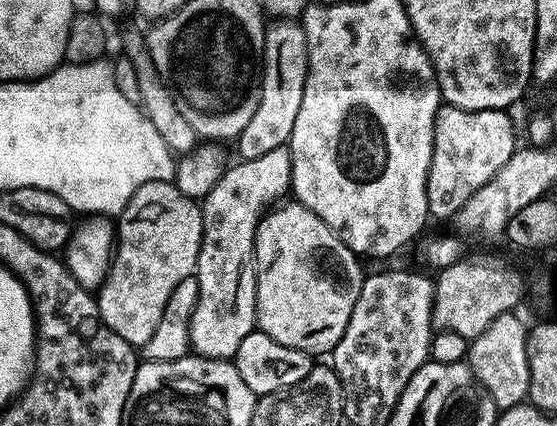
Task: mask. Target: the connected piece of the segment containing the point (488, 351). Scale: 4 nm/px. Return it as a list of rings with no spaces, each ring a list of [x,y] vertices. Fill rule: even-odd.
[[[507,312],[494,322],[481,336],[471,341],[467,351],[466,363],[478,378],[480,385],[494,398],[497,409],[513,408],[528,400],[530,386],[530,366],[526,358],[528,334],[526,324],[519,320],[516,312]]]

